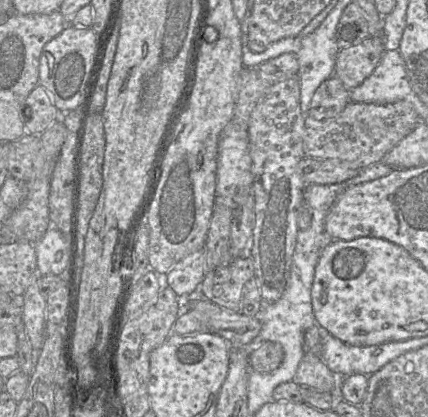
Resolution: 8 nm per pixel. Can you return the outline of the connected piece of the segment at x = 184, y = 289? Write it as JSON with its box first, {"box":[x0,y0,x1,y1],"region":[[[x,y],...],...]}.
{"box":[166,248,205,297],"region":[[[199,248],[169,270],[166,275],[167,286],[178,297],[189,296],[196,288],[199,288],[205,276],[205,262],[205,250]]]}

